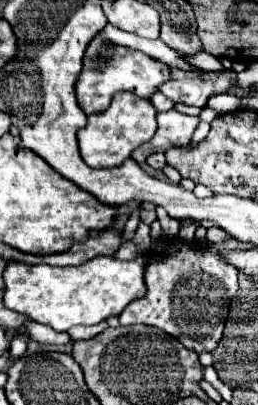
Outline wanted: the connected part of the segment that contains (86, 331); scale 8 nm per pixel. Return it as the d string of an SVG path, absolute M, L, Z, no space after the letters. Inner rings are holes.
M105 321L99 323L99 325L95 325L95 327L73 327L73 329L69 331L69 335L71 335L73 341L77 341L77 339L93 339L95 335L103 333L107 327L109 327L109 325L107 325Z

